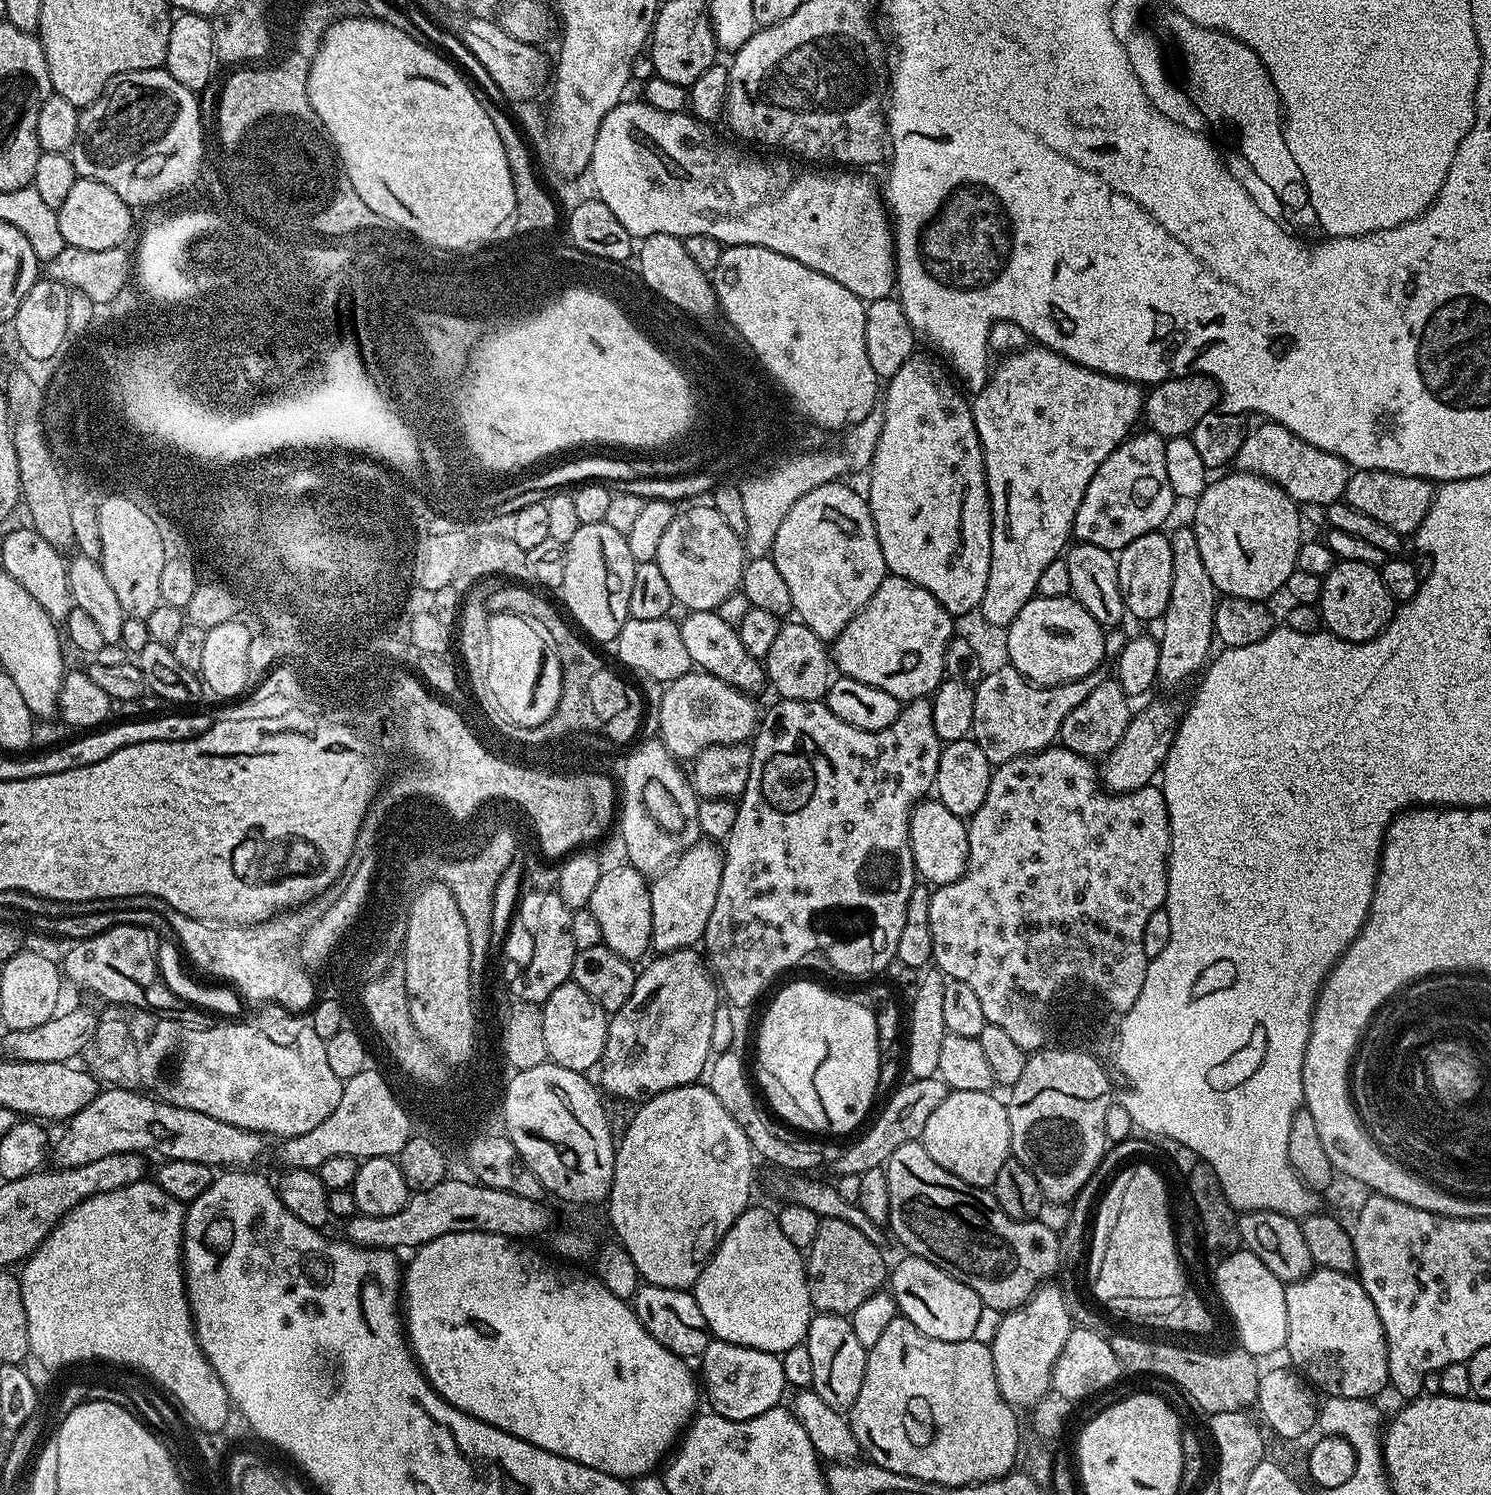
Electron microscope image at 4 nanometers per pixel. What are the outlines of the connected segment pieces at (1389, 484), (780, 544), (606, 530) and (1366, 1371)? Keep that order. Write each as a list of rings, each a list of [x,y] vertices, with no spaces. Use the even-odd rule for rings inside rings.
[[[1356,470],[1348,477],[1348,485],[1343,499],[1350,506],[1362,510],[1362,514],[1370,514],[1370,518],[1378,518],[1382,526],[1390,526],[1390,530],[1401,534],[1415,534],[1418,526],[1422,526],[1422,518],[1432,505],[1434,484],[1431,480],[1403,476],[1393,472],[1366,472]]]
[[[845,481],[827,483],[803,495],[782,520],[770,553],[789,587],[793,613],[798,614],[797,619],[825,642],[835,641],[865,605],[871,603],[878,586],[889,573],[867,499],[847,484]]]
[[[580,524],[574,538],[566,545],[566,574],[559,595],[564,595],[567,615],[580,623],[585,637],[615,641],[624,623],[630,618],[630,586],[634,584],[637,563],[630,554],[628,537],[609,524]]]
[[[1313,1267],[1312,1273],[1305,1280],[1293,1284],[1285,1284],[1286,1294],[1286,1342],[1284,1348],[1289,1352],[1291,1367],[1319,1391],[1328,1396],[1342,1398],[1376,1398],[1388,1383],[1388,1343],[1382,1330],[1382,1318],[1378,1318],[1378,1310],[1374,1302],[1370,1302],[1370,1294],[1360,1285],[1355,1275]]]

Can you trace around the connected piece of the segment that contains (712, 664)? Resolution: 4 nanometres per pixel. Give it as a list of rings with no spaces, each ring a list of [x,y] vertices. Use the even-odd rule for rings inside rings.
[[[717,611],[688,612],[685,617],[679,623],[680,633],[686,652],[695,667],[751,696],[765,688],[766,673],[763,663],[754,658],[746,650],[746,646],[742,645],[739,631],[733,625],[728,624]]]

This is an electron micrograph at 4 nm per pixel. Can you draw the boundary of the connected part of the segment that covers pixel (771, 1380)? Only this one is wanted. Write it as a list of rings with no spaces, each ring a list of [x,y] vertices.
[[[712,1338],[702,1355],[702,1362],[702,1384],[706,1389],[706,1400],[712,1403],[711,1411],[715,1415],[731,1420],[749,1420],[758,1418],[758,1414],[766,1414],[766,1410],[777,1407],[783,1401],[780,1399],[786,1393],[786,1385],[782,1362],[777,1353],[754,1350]]]

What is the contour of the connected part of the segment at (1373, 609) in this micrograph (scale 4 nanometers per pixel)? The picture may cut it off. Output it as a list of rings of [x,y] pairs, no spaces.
[[[1342,560],[1332,567],[1323,581],[1318,611],[1324,619],[1323,627],[1333,636],[1359,642],[1370,640],[1383,630],[1394,611],[1394,601],[1373,565]]]

